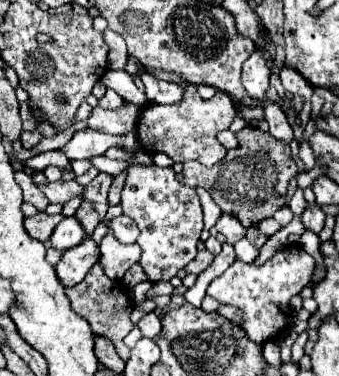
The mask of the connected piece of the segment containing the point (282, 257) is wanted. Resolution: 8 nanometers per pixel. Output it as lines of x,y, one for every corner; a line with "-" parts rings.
299,244
285,246
275,252
263,266
253,266
245,262
233,262
219,278
215,278
207,294
219,300
221,304
233,304
243,310
243,330
253,342
267,342
269,338
277,338
283,330
289,328
289,300
299,294
315,272
315,258
303,250

